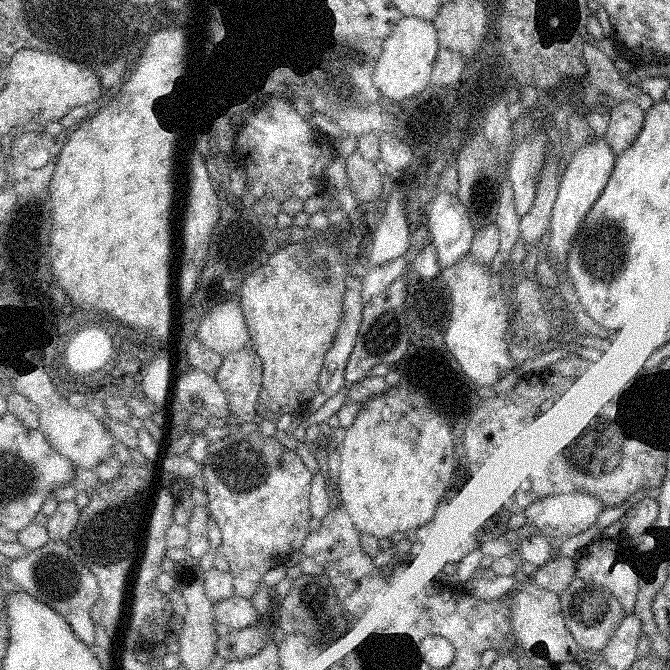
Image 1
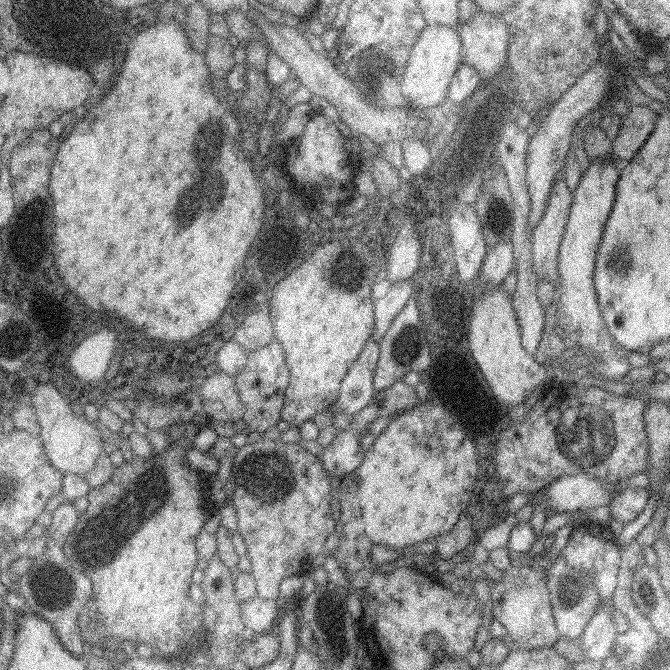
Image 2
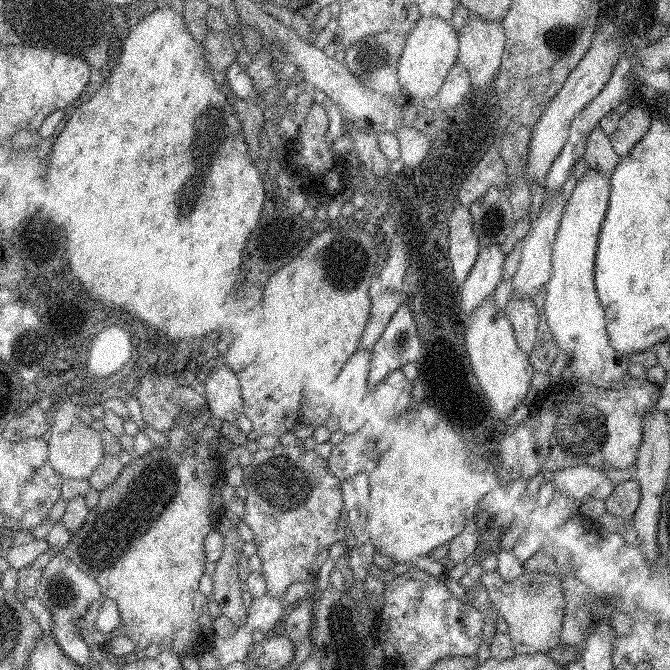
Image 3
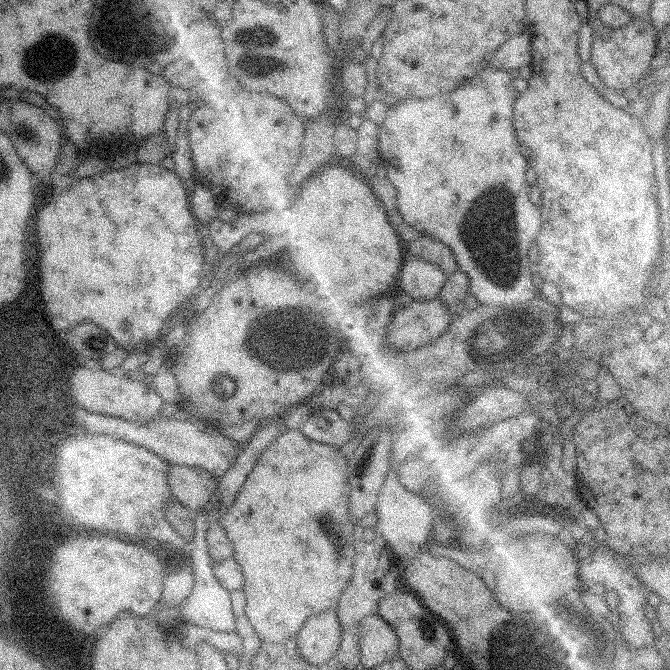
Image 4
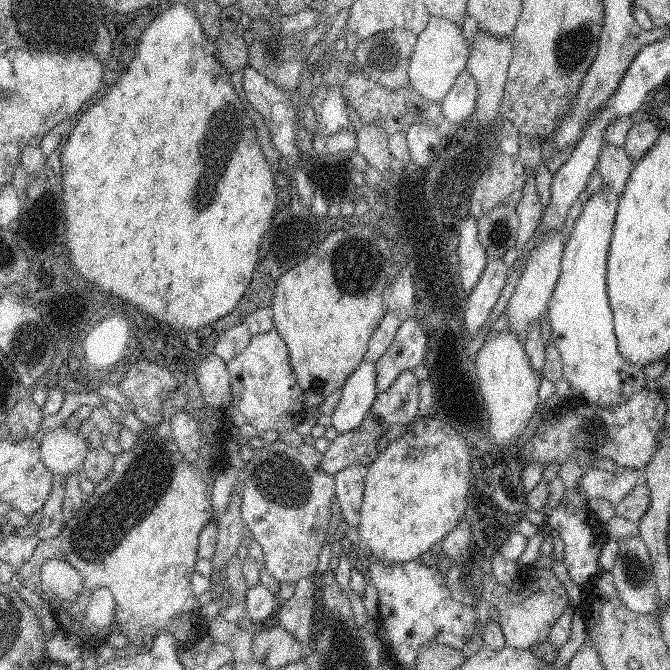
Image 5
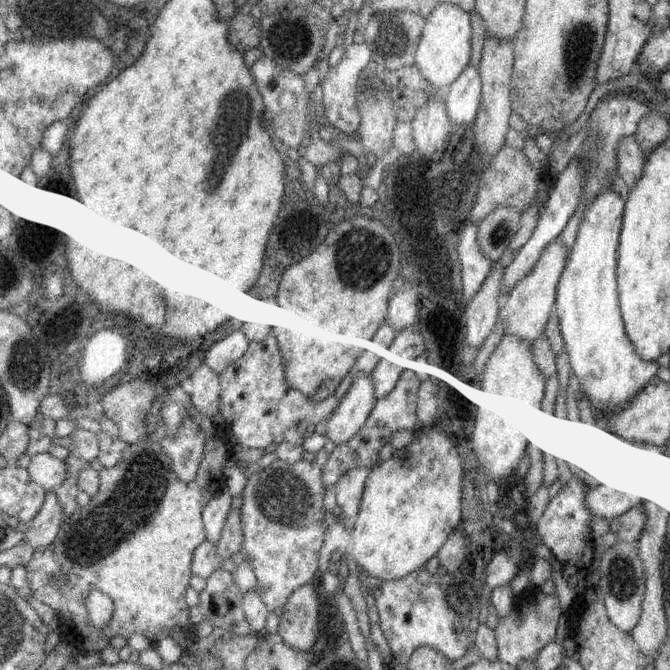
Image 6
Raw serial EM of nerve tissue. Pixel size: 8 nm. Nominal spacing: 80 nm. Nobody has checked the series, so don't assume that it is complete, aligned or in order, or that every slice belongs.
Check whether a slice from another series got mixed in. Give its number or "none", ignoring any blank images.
4

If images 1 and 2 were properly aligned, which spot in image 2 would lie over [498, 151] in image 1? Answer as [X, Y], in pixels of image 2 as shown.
[510, 157]

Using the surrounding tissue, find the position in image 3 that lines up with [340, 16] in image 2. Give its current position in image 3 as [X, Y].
[333, 11]

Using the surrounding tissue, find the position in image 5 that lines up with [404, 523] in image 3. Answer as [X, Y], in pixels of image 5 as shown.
[397, 518]

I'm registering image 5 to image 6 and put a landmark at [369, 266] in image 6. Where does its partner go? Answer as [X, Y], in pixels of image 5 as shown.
[368, 269]

